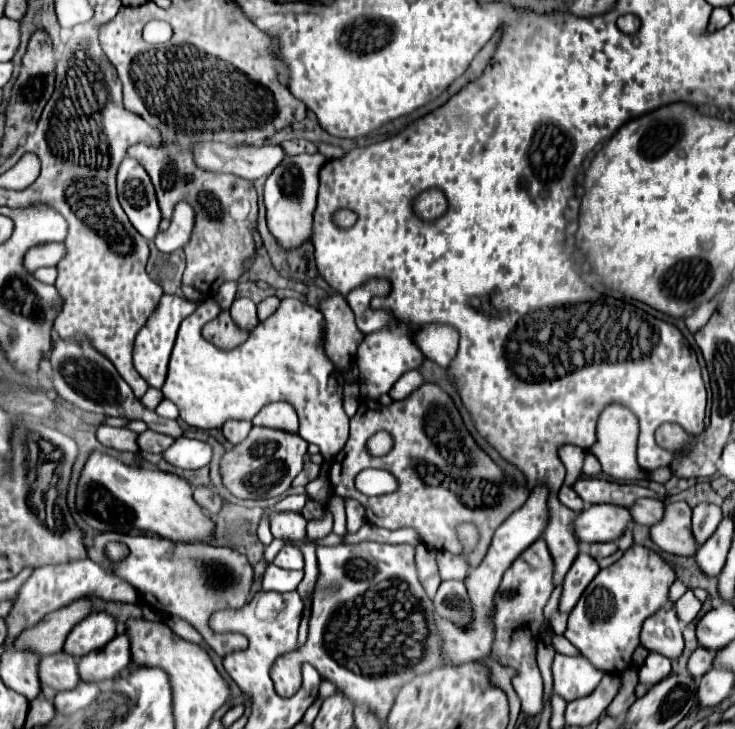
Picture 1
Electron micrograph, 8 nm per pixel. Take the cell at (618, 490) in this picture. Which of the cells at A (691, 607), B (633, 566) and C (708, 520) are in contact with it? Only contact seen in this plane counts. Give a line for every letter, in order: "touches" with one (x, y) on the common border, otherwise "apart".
A: apart
B: apart
C: apart

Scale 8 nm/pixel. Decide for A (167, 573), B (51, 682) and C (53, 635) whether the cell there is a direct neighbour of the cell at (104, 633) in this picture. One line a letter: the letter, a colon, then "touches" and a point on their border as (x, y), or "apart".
A: apart
B: touches (71, 655)
C: touches (71, 630)

